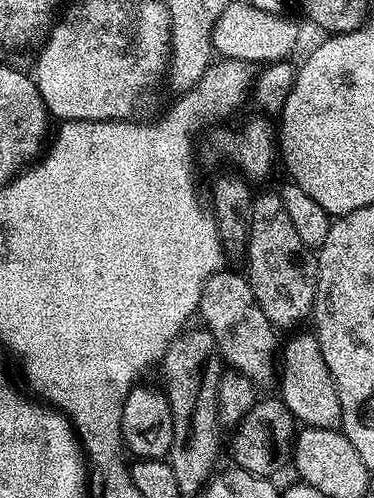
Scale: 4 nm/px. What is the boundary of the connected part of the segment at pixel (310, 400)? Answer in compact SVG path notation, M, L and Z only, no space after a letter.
M314 331L299 332L291 336L281 348L281 363L277 368L278 395L300 425L309 428L342 429L341 398L337 398L337 386L325 358L321 354L319 340Z

